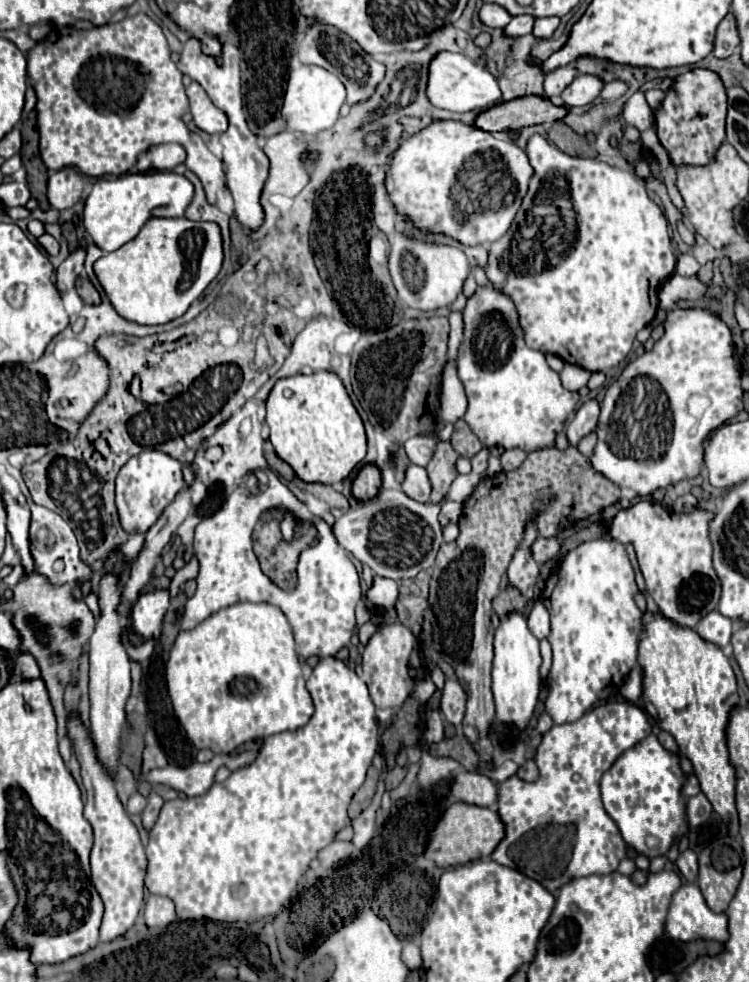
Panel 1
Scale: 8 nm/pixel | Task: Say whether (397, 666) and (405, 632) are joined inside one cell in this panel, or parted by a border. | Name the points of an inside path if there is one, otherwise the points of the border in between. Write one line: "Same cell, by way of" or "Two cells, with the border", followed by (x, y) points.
Same cell, by way of (406, 651)

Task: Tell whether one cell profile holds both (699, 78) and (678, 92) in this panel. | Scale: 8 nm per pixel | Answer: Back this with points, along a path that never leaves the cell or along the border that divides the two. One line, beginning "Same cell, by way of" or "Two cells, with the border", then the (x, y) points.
Same cell, by way of (689, 87)

